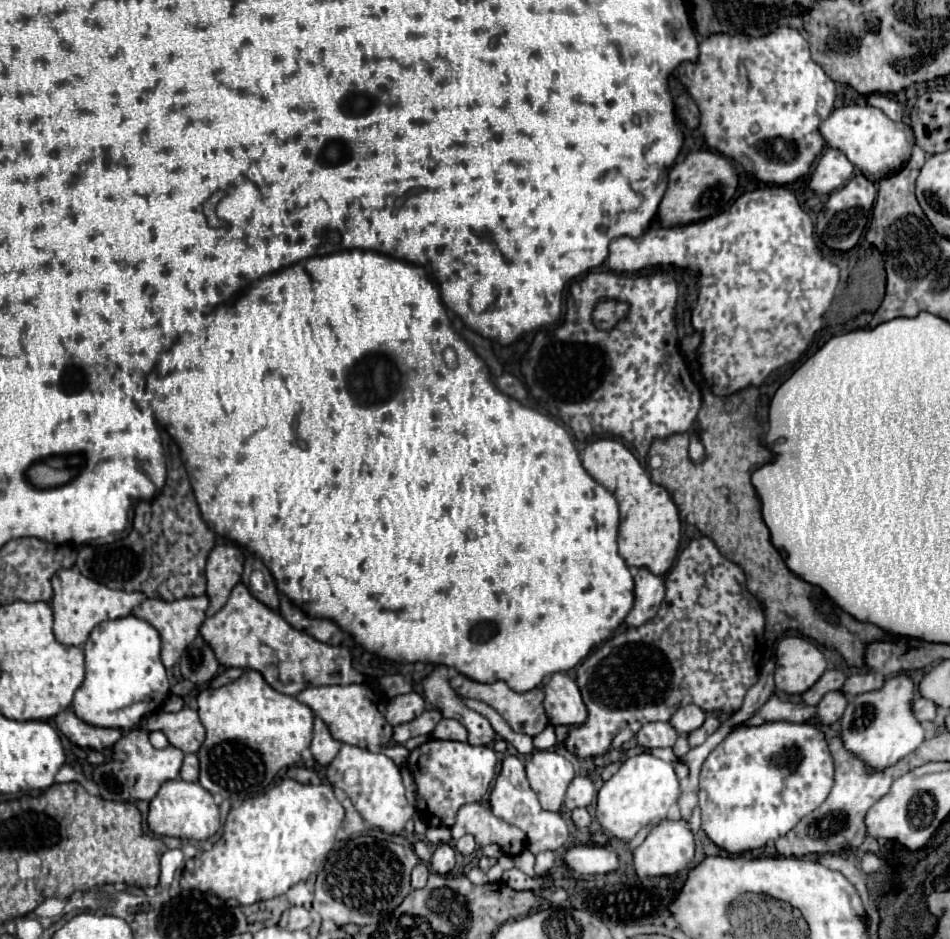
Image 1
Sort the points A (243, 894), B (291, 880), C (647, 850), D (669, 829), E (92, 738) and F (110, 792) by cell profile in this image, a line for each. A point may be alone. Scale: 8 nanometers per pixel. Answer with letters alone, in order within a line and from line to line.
A B
C D
E
F

